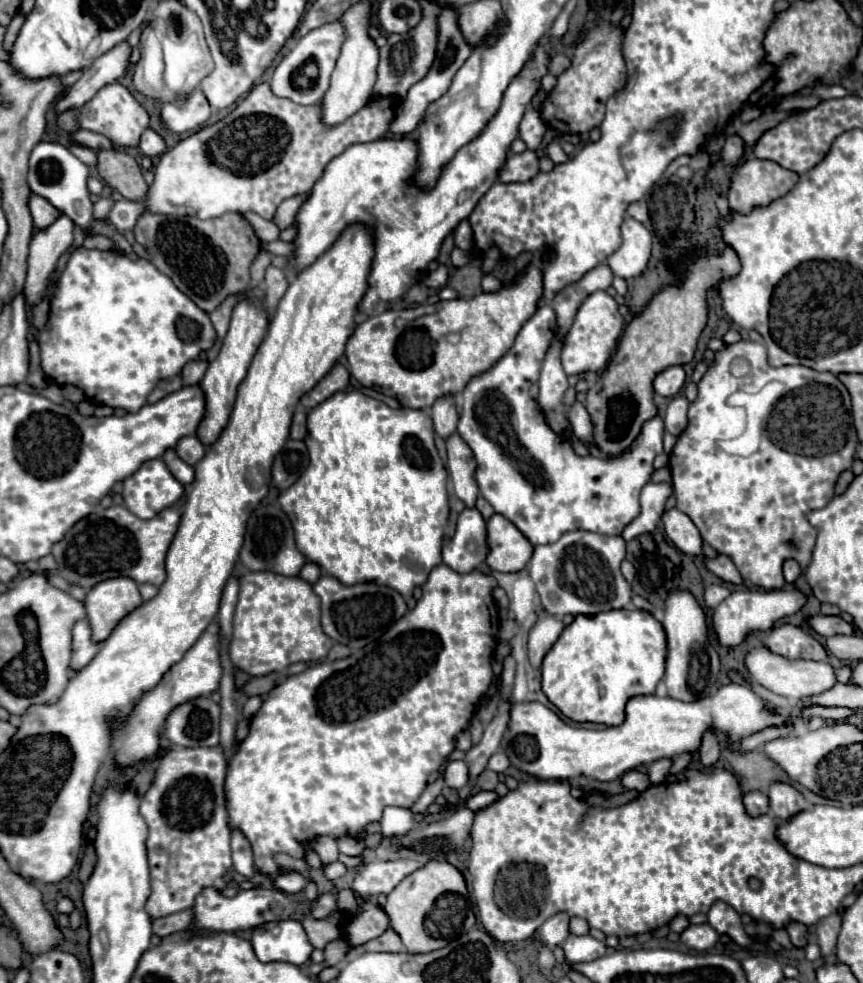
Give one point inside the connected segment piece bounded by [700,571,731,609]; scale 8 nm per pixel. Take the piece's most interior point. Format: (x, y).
(714, 594)

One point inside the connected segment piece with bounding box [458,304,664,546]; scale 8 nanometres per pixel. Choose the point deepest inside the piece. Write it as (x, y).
(534, 478)

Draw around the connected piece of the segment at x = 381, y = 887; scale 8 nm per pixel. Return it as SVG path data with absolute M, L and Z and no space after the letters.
M394 860L394 862L368 862L356 868L356 876L352 880L352 888L360 896L378 896L390 894L408 874L418 870L422 864L416 860Z

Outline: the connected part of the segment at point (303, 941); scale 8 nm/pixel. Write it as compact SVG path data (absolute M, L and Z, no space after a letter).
M280 920L254 928L252 946L262 962L290 962L302 966L312 954L312 944L298 920Z

